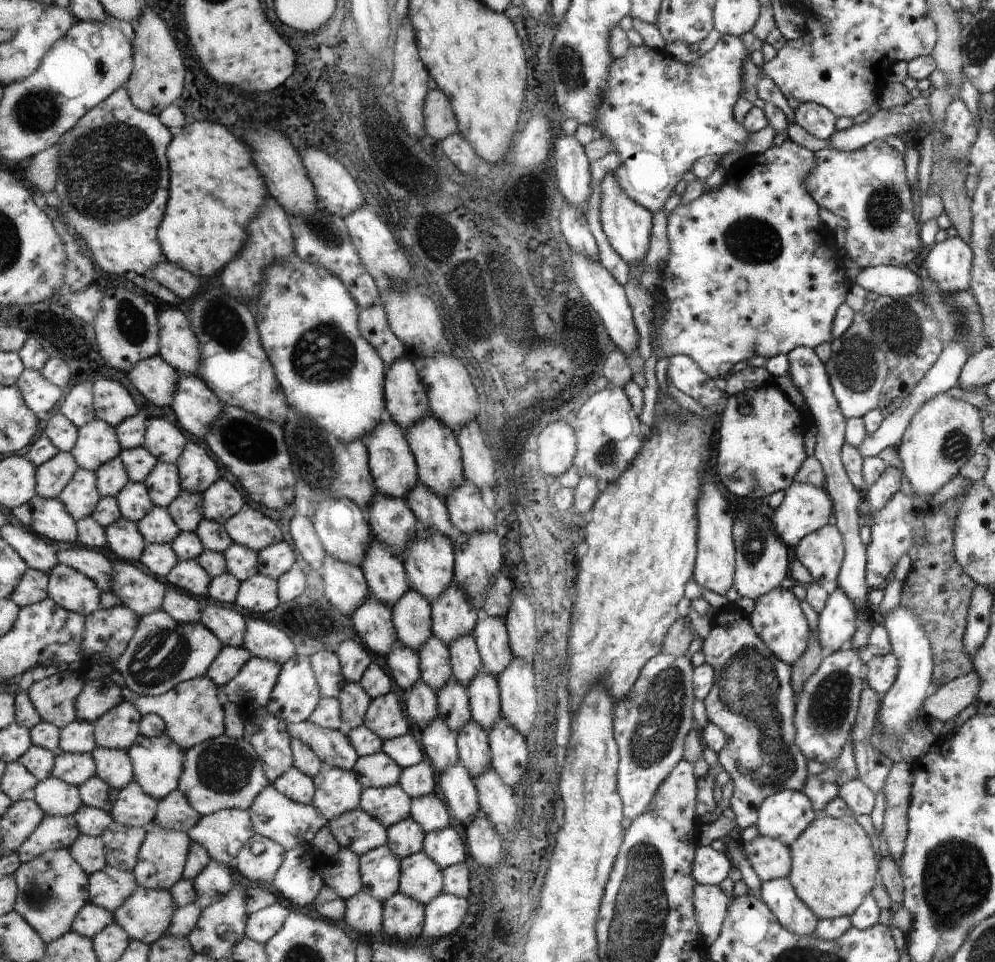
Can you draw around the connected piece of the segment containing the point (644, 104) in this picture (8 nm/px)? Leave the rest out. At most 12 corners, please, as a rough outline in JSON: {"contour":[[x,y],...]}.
{"contour":[[740,37],[694,63],[630,45],[597,136],[661,212],[700,156],[746,154]]}

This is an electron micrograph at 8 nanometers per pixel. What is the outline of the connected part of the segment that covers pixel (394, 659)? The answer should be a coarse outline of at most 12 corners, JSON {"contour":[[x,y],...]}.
{"contour":[[400,640],[387,663],[400,694],[418,686],[420,655]]}

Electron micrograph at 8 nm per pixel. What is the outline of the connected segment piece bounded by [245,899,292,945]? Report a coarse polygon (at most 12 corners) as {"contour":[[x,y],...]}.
{"contour":[[281,899],[249,913],[245,937],[266,945],[292,907]]}

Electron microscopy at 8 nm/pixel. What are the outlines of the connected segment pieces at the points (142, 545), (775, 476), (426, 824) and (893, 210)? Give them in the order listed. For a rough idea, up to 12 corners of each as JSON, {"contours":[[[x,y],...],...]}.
{"contours":[[[123,516],[107,528],[119,558],[142,563],[148,544],[139,523]],[[774,382],[725,397],[714,469],[740,498],[789,489],[804,426]],[[436,795],[414,798],[412,818],[425,833],[450,825]],[[884,139],[825,147],[806,188],[846,218],[862,269],[923,244],[904,156]]]}

